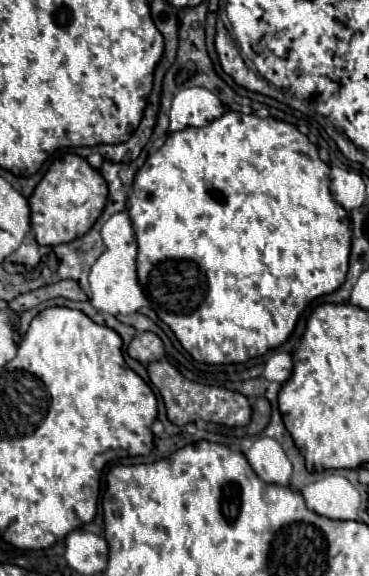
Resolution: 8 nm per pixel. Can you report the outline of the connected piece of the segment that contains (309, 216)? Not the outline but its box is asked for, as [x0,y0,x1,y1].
[127,110,351,364]

